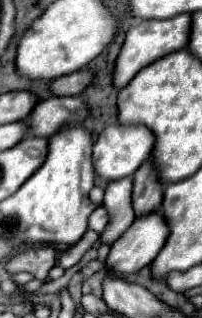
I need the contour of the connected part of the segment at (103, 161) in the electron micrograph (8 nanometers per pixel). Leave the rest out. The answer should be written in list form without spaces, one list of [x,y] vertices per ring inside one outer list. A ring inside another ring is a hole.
[[[113,123],[113,125],[105,127],[93,145],[95,175],[103,177],[107,183],[131,177],[141,167],[141,163],[145,163],[149,159],[153,139],[155,137],[151,135],[151,131],[145,131],[145,127],[141,127],[141,125],[117,125],[117,123]]]

